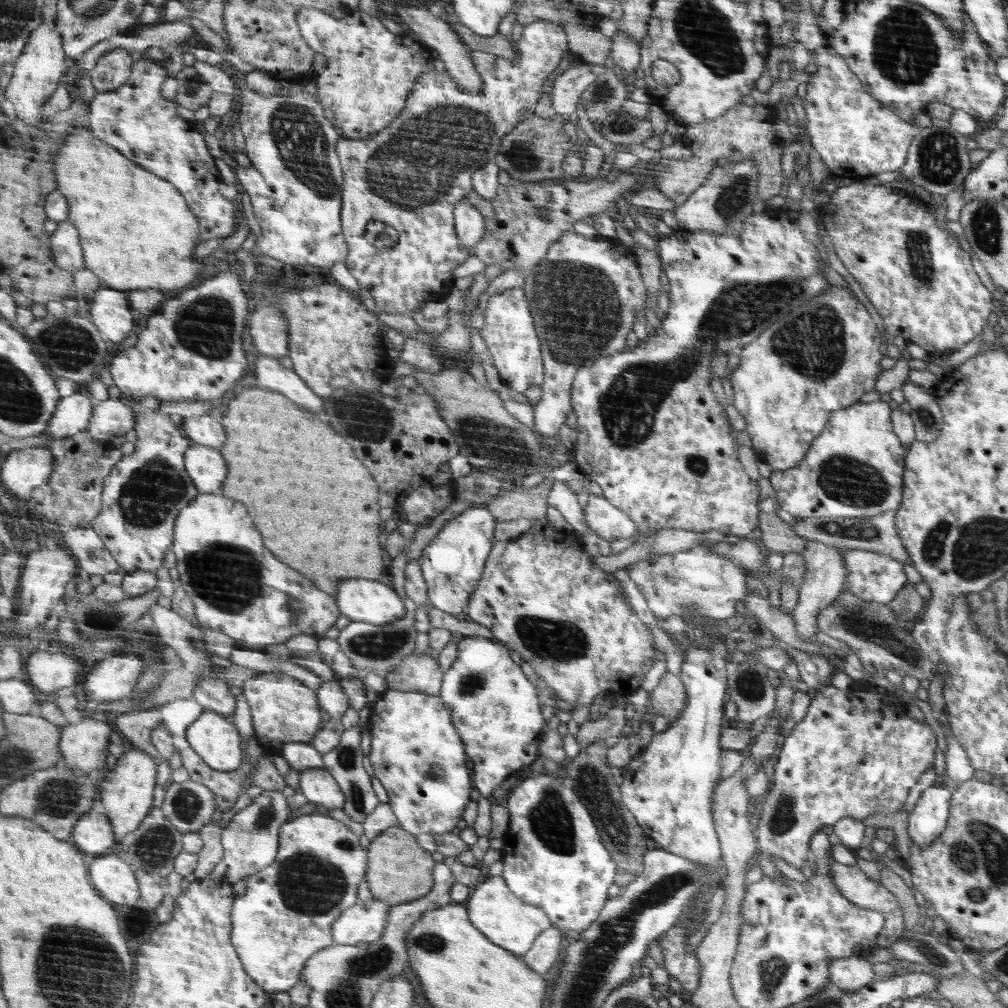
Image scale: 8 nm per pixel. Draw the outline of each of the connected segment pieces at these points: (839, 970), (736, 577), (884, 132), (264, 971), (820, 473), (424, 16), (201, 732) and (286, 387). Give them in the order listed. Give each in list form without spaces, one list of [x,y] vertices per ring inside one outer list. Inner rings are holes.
[[[851,957],[836,960],[830,962],[829,970],[831,982],[834,982],[844,993],[859,992],[876,978],[873,964],[865,958]]]
[[[692,545],[679,553],[648,555],[646,559],[625,566],[625,570],[640,589],[649,610],[660,620],[684,615],[684,612],[700,612],[722,622],[722,618],[730,618],[736,612],[736,602],[742,600],[746,592],[746,578],[740,568],[704,545]]]
[[[831,40],[811,52],[818,69],[812,73],[803,98],[808,136],[820,160],[830,172],[844,181],[859,180],[881,172],[904,168],[912,139],[921,127],[896,115],[880,100],[862,89],[862,83],[841,55],[832,49]]]
[[[314,811],[304,816],[292,816],[279,830],[277,855],[266,868],[246,879],[244,895],[238,896],[233,911],[233,944],[244,969],[252,980],[270,997],[279,991],[288,992],[295,987],[306,961],[322,948],[334,944],[331,932],[335,920],[343,911],[356,903],[356,890],[366,872],[366,852],[358,844],[358,835],[342,821]]]
[[[879,400],[836,412],[828,432],[815,439],[802,463],[770,476],[779,508],[800,519],[860,519],[898,511],[903,506],[907,457],[892,424],[895,410],[888,400]]]
[[[408,4],[408,6],[398,8],[397,13],[421,42],[427,47],[433,48],[433,51],[437,53],[437,58],[444,62],[445,71],[464,90],[480,94],[483,90],[483,77],[480,76],[478,69],[475,67],[475,61],[471,59],[472,48],[469,48],[468,44],[465,44],[464,40],[450,29],[450,25],[444,19],[434,17],[428,12],[427,8],[421,8],[420,4]]]
[[[207,710],[202,714],[187,731],[187,739],[191,748],[216,770],[235,771],[242,764],[236,724],[219,712]]]
[[[257,354],[254,376],[250,377],[256,378],[256,386],[282,392],[310,412],[324,412],[324,398],[314,393],[292,369],[284,367],[274,358]]]

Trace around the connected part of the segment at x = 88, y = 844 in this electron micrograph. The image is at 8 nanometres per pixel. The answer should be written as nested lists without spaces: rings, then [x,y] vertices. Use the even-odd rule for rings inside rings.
[[[92,810],[84,815],[76,826],[72,842],[84,852],[104,854],[108,850],[117,849],[119,837],[116,836],[115,824],[112,824],[111,817],[107,813]]]

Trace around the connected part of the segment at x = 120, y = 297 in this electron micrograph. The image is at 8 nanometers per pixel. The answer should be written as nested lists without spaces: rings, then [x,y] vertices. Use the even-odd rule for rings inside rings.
[[[105,286],[95,293],[88,316],[109,340],[120,343],[128,340],[130,332],[136,328],[132,309],[127,292]]]

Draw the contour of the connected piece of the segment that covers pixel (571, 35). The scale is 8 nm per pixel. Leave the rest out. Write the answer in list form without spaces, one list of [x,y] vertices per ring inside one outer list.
[[[568,20],[564,25],[567,45],[573,56],[584,59],[594,65],[604,65],[611,54],[612,39],[604,36],[590,26],[584,26],[578,20]]]

